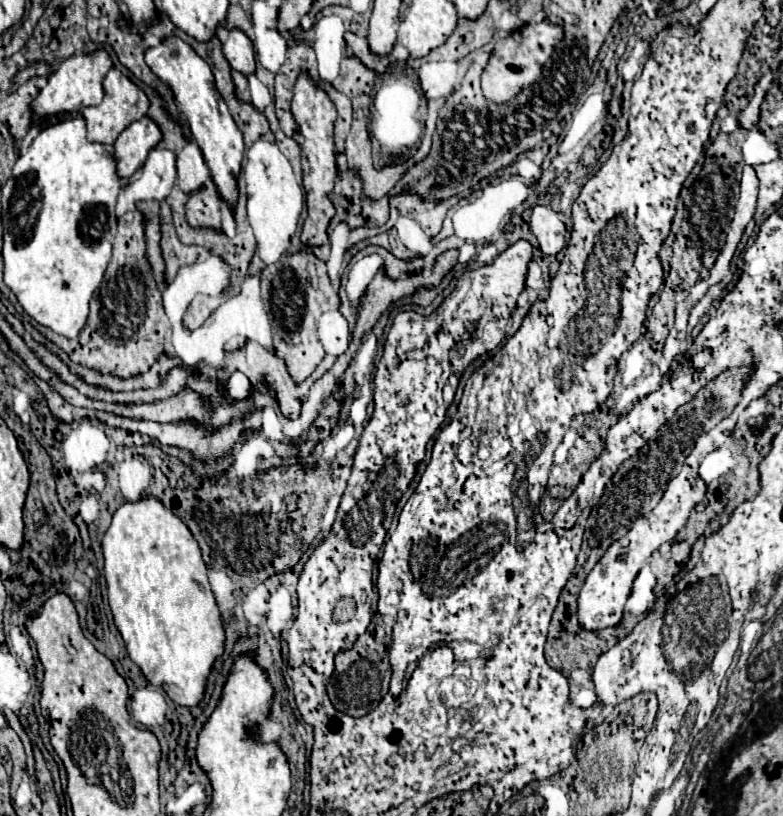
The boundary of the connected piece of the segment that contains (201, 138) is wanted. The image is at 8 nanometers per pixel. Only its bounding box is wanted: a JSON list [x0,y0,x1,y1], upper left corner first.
[145,36,245,210]

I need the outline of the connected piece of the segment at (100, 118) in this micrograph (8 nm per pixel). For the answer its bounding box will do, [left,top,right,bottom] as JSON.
[83,68,149,144]

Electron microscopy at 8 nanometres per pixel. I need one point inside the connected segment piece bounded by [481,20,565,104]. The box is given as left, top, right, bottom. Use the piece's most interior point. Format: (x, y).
(518, 65)

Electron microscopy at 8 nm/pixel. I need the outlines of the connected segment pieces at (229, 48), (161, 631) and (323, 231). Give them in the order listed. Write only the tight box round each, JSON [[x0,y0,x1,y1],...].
[[223,30,255,76],[101,498,225,708],[293,74,337,248]]

